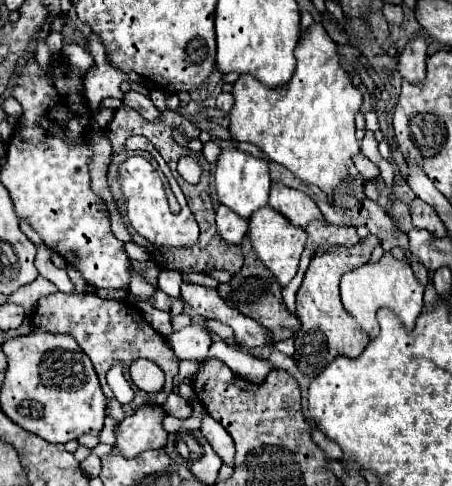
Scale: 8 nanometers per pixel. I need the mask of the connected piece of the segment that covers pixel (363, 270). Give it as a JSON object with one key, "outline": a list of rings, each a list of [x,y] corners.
{"outline":[[[383,253],[377,263],[365,263],[357,267],[357,271],[349,271],[341,277],[341,301],[369,337],[373,337],[373,325],[377,325],[375,313],[379,307],[393,309],[405,327],[411,329],[423,309],[423,287],[413,275],[407,259],[395,259],[391,253]]]}

